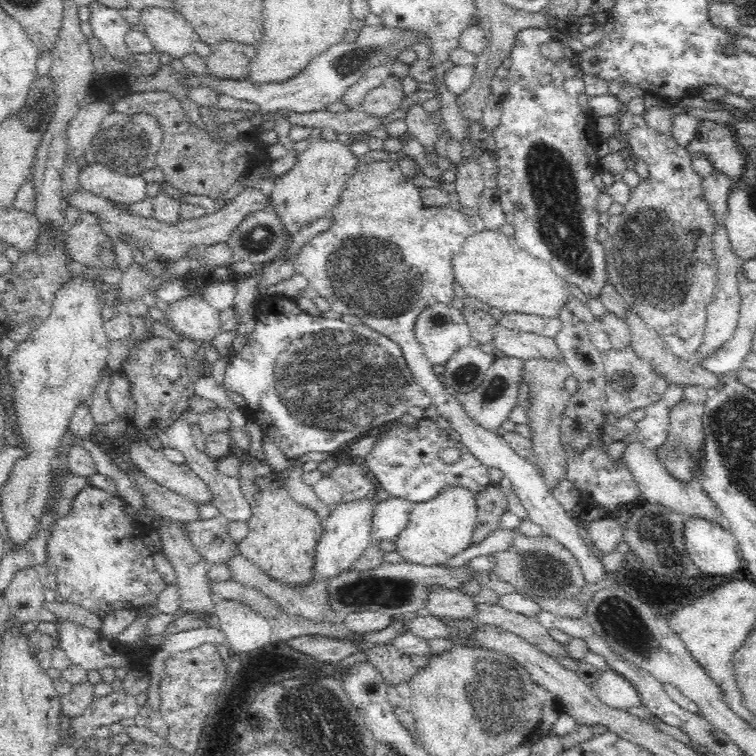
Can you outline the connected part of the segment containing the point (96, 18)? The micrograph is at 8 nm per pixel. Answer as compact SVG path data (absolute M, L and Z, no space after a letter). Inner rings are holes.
M94 2L88 8L92 13L89 20L93 28L92 38L98 39L113 58L126 60L128 56L132 56L134 52L125 41L132 26L121 16L120 10Z

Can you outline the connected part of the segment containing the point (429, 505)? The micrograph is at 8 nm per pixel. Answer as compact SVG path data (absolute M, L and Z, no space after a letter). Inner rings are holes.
M448 486L430 501L413 504L406 528L394 540L395 550L404 562L423 566L442 566L472 545L477 526L477 494L462 486Z

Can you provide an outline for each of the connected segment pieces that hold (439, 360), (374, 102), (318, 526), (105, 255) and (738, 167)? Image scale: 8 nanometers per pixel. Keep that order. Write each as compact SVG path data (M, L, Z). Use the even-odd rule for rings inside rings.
M436 303L422 309L415 320L415 337L434 365L445 365L461 348L474 344L467 320L458 308Z
M391 75L377 88L370 90L360 110L378 117L383 117L398 109L405 98L402 80Z
M258 426L258 434L245 453L238 474L241 492L251 506L248 518L248 534L238 543L240 553L262 568L274 581L286 585L301 585L312 580L316 548L324 521L314 509L292 500L285 488L285 480L266 460L263 451L264 431Z
M81 212L76 225L68 226L65 242L65 253L74 262L81 262L88 268L116 268L116 253L112 245L112 238L108 237L105 227L98 217L91 212Z
M716 120L700 121L695 138L685 147L692 158L707 156L711 166L737 179L745 171L745 152L736 144L735 130Z

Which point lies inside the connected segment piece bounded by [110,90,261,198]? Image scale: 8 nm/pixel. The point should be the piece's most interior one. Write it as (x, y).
(193, 161)

